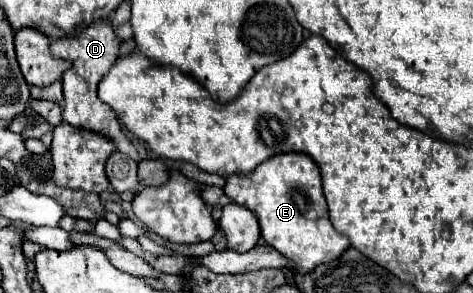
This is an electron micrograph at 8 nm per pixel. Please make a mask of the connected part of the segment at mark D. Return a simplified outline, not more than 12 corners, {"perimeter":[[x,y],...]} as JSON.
{"perimeter":[[109,19],[51,41],[73,63],[63,75],[63,121],[111,137],[139,163],[97,83],[121,41]]}

